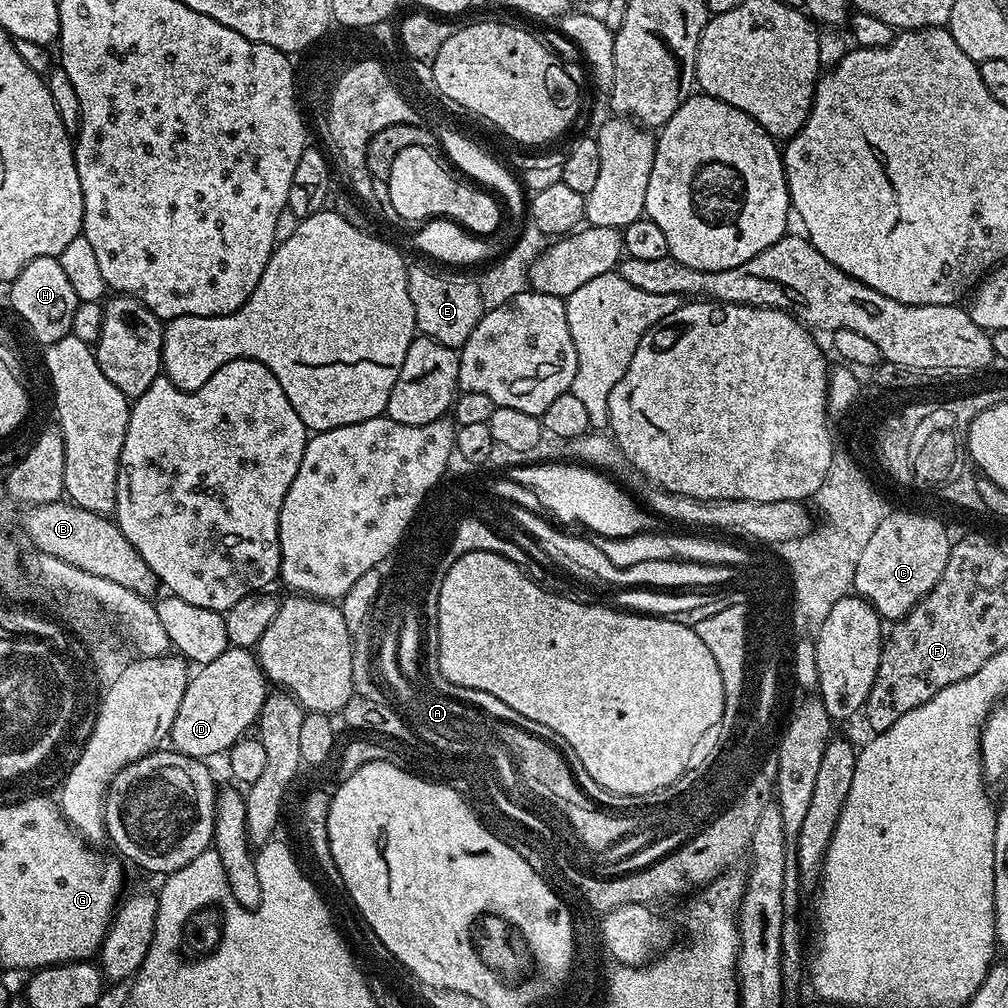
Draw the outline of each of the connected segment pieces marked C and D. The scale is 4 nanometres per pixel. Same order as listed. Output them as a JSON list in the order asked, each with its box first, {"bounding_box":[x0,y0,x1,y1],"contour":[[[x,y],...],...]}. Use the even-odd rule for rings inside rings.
[{"bounding_box":[852,510,952,621],"contour":[[[892,510],[871,535],[859,557],[852,587],[855,595],[861,596],[879,614],[881,621],[901,620],[922,597],[934,590],[952,553],[944,527],[943,519],[935,520],[920,512]]]},{"bounding_box":[170,646,269,758],"contour":[[[229,646],[218,658],[209,664],[199,665],[191,673],[186,694],[182,694],[182,706],[178,706],[178,714],[174,718],[174,726],[170,733],[171,747],[184,756],[197,758],[209,758],[208,756],[216,756],[219,752],[220,755],[227,753],[228,749],[247,733],[244,731],[259,721],[260,711],[269,691],[269,681],[260,669],[255,651]]]}]

